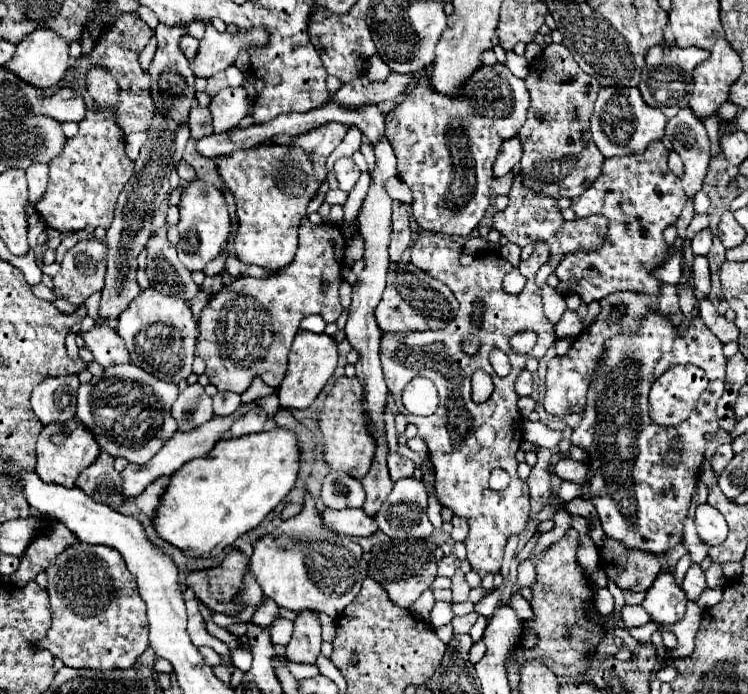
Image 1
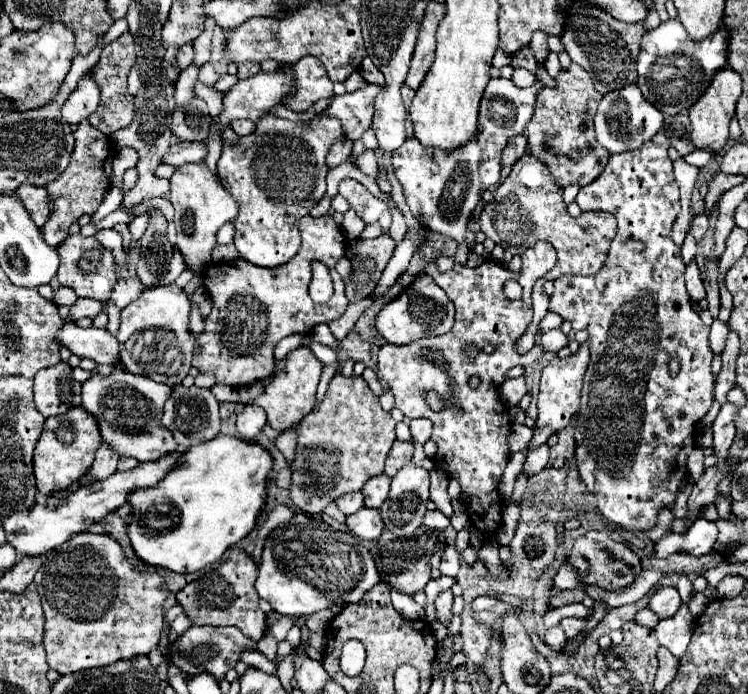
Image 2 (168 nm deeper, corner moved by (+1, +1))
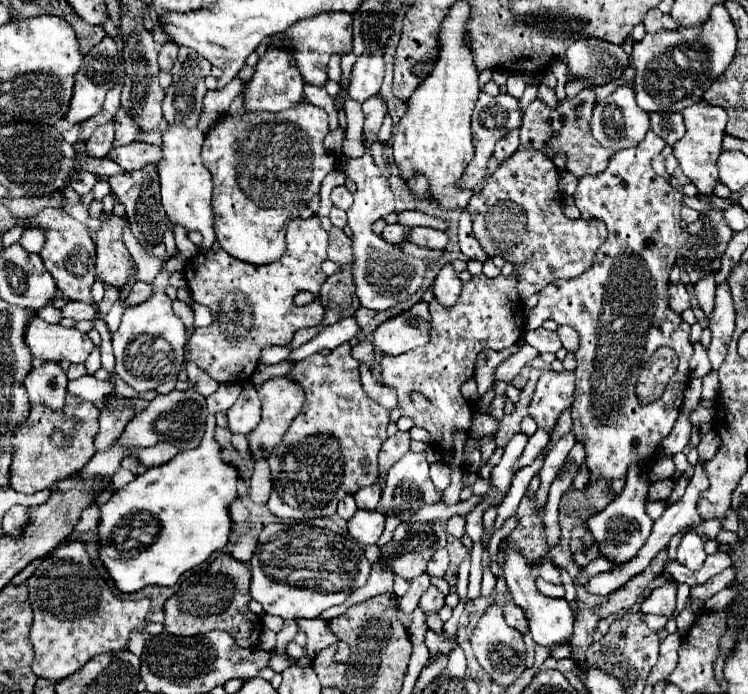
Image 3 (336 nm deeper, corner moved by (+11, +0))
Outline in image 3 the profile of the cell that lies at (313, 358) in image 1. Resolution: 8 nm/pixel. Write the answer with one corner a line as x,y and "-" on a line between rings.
275,376
271,380
267,380
261,388
259,388
259,400
263,404
263,412
261,412
261,422
257,424
257,428
247,436
249,444
251,444
251,452
257,458
267,456
273,446
277,446
285,434
285,430
289,428
289,424
293,422
293,418
301,412
301,406
305,404
305,392
301,390
301,386
297,386
293,382
293,378
287,376

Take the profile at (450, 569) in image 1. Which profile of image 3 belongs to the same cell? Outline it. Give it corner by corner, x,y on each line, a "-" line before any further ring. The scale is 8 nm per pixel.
445,548
437,550
433,554
433,558
429,560
427,564
427,574
429,576
435,576
435,578
443,578
447,574
447,568
449,568
449,554

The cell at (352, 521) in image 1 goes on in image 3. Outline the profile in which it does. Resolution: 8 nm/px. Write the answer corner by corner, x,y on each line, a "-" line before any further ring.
357,510
349,520
349,534
363,546
375,544
383,532
385,516
377,510

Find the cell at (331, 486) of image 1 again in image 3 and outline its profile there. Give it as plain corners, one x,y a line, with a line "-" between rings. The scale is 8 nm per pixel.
345,496
345,498
337,504
337,514
339,514
341,518
345,518
345,520
349,520
349,518
355,514
355,510
357,510
357,504
355,504
353,496

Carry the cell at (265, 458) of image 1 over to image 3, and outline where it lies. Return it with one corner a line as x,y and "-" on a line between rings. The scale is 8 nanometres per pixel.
207,426
199,448
179,452
165,466
147,468
101,504
99,556
121,592
149,584
173,586
183,572
227,546
233,526
229,504
235,500
239,470
223,460
213,434
215,428

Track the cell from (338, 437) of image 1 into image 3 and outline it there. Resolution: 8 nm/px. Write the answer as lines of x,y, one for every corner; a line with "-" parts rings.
349,344
337,346
327,356
319,352
307,356
305,360
295,364
289,376
303,386
307,400
301,414
291,422
289,430
285,432
281,444
273,448
273,452
267,458
271,466
271,478
273,478
273,492
267,506
275,516
281,516
281,518
307,520
317,516
331,516
337,508
335,504
341,498
345,498
347,494
355,494
361,486
369,486
377,482
377,476
379,476
377,454
381,444
387,438
389,410
373,402
363,392
363,386
359,380
359,362
351,356

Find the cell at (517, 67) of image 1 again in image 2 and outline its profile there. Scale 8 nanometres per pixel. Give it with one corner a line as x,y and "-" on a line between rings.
515,69
513,83
517,87
531,87
535,83
535,75
531,71
525,71
525,69

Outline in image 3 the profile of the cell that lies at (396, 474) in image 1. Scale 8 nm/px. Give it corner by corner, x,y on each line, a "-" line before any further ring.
397,432
395,436
387,438
379,450
379,474
389,472
389,468
409,452
409,432

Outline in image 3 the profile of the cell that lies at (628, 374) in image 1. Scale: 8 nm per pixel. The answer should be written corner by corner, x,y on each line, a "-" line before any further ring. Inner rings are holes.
649,130
647,138
641,146
621,150
611,156
609,166
605,172
595,176
579,178
577,190
573,194
577,208
581,210
581,218
591,220
599,218
607,224
607,240
597,250
593,266
581,274
579,278
571,280
557,280
545,286
539,294
539,302
525,310
525,330
539,328
545,320
555,320
557,324
567,324
577,330
579,334
579,350
577,350
577,384
575,384
575,400
571,408
573,418
573,434
575,440
585,446
585,464
589,468
589,484
599,480
609,482
609,500
613,502
619,498
621,490
625,488
625,474
633,462
653,460
661,440
671,432
681,404
683,392
689,384
689,360
693,354
693,342
689,338
691,326
683,322
683,318
671,310
667,300
667,286
669,286
669,272
675,264
675,240
681,232
679,222
675,220
675,196
669,182
665,182
655,170
651,168
651,158
661,152
665,142
-
669,346
679,354
679,368
671,378
671,386
665,388
663,398
641,404
635,396
635,382
641,370
641,364
649,360
649,356
661,348

